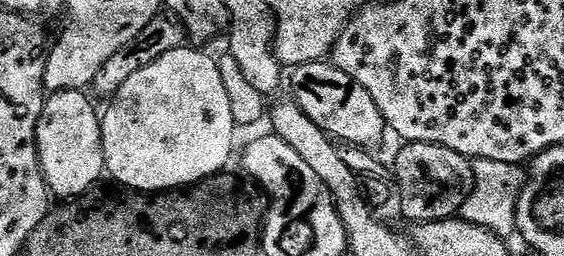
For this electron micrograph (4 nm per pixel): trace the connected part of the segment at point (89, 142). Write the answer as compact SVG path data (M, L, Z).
M85 91L53 93L47 99L38 123L38 157L42 163L42 172L46 176L46 185L50 187L50 191L55 197L77 198L87 195L93 189L90 187L106 172L106 159L102 149L100 112L99 109L94 109L95 101L86 95Z

